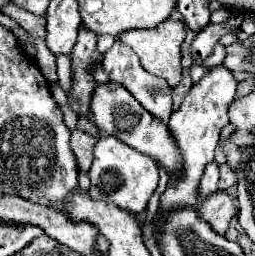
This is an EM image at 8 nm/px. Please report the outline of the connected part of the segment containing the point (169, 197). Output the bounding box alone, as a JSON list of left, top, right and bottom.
[159,65,237,213]

